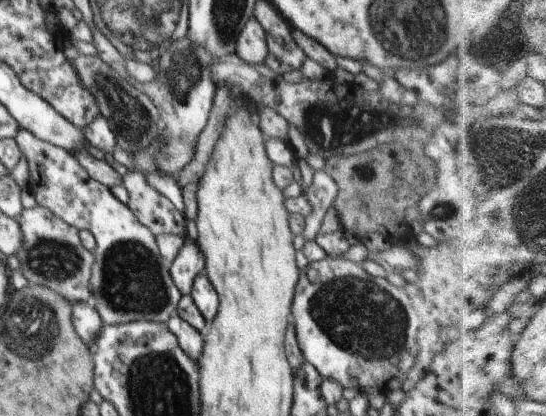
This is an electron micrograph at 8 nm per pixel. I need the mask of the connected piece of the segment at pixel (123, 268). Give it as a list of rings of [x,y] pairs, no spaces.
[[[25,129],[18,130],[16,144],[22,151],[23,156],[30,158],[29,166],[38,168],[38,184],[32,188],[32,194],[39,206],[50,210],[66,224],[76,229],[86,229],[93,236],[96,242],[94,248],[94,264],[90,270],[89,289],[94,299],[94,308],[103,325],[126,324],[136,321],[152,321],[166,323],[166,320],[177,313],[178,302],[181,294],[174,286],[170,278],[169,267],[160,255],[155,236],[143,226],[133,211],[122,204],[104,184],[88,176],[88,172],[78,164],[78,160],[64,148],[48,143]]]

